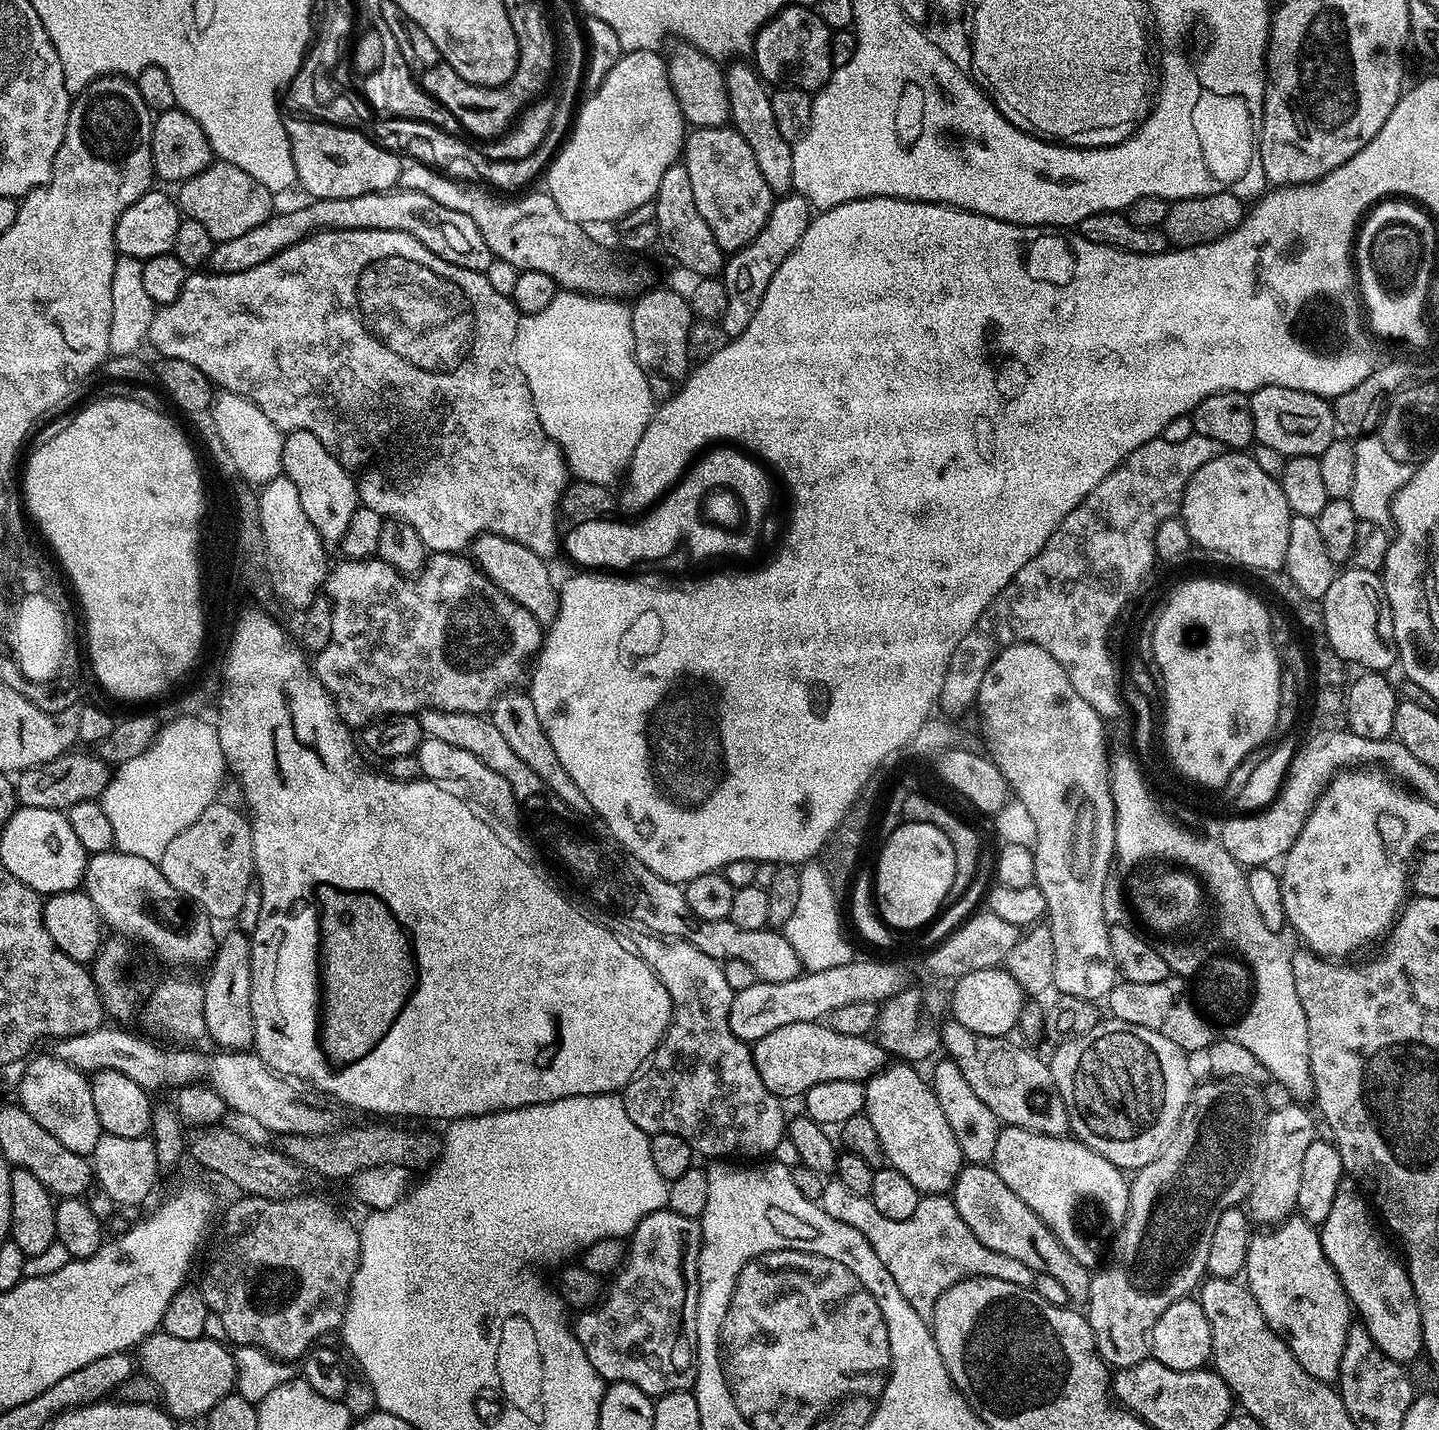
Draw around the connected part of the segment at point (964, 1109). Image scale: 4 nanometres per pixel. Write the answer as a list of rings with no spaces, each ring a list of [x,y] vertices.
[[[943,1058],[932,1068],[930,1083],[938,1098],[938,1106],[942,1106],[942,1114],[946,1114],[946,1122],[950,1122],[950,1130],[954,1130],[954,1138],[958,1138],[958,1146],[962,1150],[968,1164],[988,1164],[994,1154],[994,1146],[998,1146],[998,1134],[1002,1127],[990,1106],[974,1094],[970,1082],[966,1082],[962,1070],[951,1058]]]

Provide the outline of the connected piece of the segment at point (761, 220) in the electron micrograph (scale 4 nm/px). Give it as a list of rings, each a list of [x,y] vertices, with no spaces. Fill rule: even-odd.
[[[732,126],[692,128],[684,138],[682,166],[690,178],[694,206],[698,214],[702,214],[702,222],[710,226],[710,234],[714,234],[714,242],[718,242],[718,246],[726,254],[745,248],[760,233],[762,226],[766,226],[766,218],[774,203],[774,193],[762,178],[762,173],[755,162],[754,152],[747,145],[746,138],[736,132]]]

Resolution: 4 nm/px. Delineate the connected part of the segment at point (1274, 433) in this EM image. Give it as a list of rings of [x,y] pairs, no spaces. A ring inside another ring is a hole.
[[[1266,386],[1251,393],[1250,410],[1254,414],[1255,443],[1270,446],[1286,458],[1290,456],[1315,456],[1318,458],[1326,450],[1326,446],[1330,446],[1330,442],[1337,439],[1338,436],[1332,404],[1323,396],[1315,396],[1302,390],[1290,390],[1286,386]]]

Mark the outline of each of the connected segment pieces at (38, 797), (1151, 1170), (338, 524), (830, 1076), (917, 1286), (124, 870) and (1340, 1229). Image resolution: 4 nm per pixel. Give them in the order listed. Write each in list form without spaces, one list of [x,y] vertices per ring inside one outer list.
[[[69,751],[37,768],[27,768],[15,777],[16,799],[26,808],[54,808],[67,810],[78,802],[103,797],[110,779],[109,765],[99,755],[87,756],[84,752]]]
[[[1212,1078],[1209,1081],[1209,1084],[1204,1084],[1201,1088],[1200,1085],[1193,1087],[1190,1102],[1186,1106],[1186,1110],[1182,1114],[1182,1118],[1178,1122],[1174,1134],[1170,1138],[1170,1142],[1160,1151],[1158,1158],[1154,1158],[1154,1162],[1150,1162],[1144,1168],[1139,1169],[1133,1175],[1136,1177],[1131,1177],[1128,1190],[1128,1213],[1124,1219],[1123,1226],[1120,1227],[1119,1232],[1116,1233],[1110,1244],[1110,1256],[1112,1252],[1113,1264],[1109,1268],[1102,1269],[1100,1273],[1097,1271],[1090,1282],[1086,1315],[1090,1330],[1096,1339],[1096,1354],[1104,1359],[1105,1364],[1116,1370],[1129,1368],[1138,1362],[1149,1359],[1152,1331],[1158,1322],[1158,1318],[1162,1318],[1162,1314],[1174,1302],[1185,1299],[1191,1293],[1188,1291],[1192,1287],[1193,1291],[1205,1279],[1208,1271],[1210,1238],[1214,1238],[1214,1226],[1218,1226],[1218,1218],[1227,1208],[1235,1208],[1243,1205],[1248,1199],[1249,1190],[1252,1188],[1254,1145],[1257,1143],[1260,1125],[1264,1123],[1266,1115],[1264,1093],[1257,1085],[1247,1080],[1218,1080]]]
[[[290,432],[285,435],[282,446],[282,472],[290,478],[290,482],[294,482],[294,486],[298,486],[305,517],[313,523],[321,539],[324,542],[343,541],[358,507],[358,493],[352,473],[340,465],[340,461],[322,446],[322,442],[306,438],[302,432]]]
[[[794,1022],[790,1026],[778,1026],[770,1034],[751,1045],[752,1061],[766,1086],[781,1098],[787,1096],[803,1097],[810,1086],[818,1086],[818,1082],[838,1082],[839,1080],[859,1080],[866,1082],[874,1073],[880,1071],[886,1064],[886,1053],[875,1039],[868,1036],[851,1036],[838,1034],[838,1030],[829,1028],[824,1022]]]
[[[832,1178],[825,1183],[818,1203],[835,1223],[854,1226],[854,1230],[870,1242],[882,1266],[890,1270],[890,1278],[894,1278],[898,1290],[902,1290],[902,1298],[906,1298],[921,1314],[931,1313],[936,1299],[947,1288],[970,1276],[1002,1278],[1002,1282],[1014,1282],[1023,1288],[1033,1283],[1034,1274],[1026,1262],[998,1254],[998,1250],[990,1250],[990,1246],[978,1242],[974,1230],[962,1222],[962,1214],[958,1214],[951,1195],[925,1195],[910,1218],[895,1220],[886,1218],[886,1214],[878,1214],[878,1206],[874,1206],[871,1196],[854,1194],[854,1190],[846,1190],[840,1180]]]
[[[119,850],[97,852],[87,857],[82,884],[88,897],[100,911],[101,921],[105,925],[113,923],[118,928],[124,928],[124,931],[131,932],[134,936],[144,936],[144,940],[156,944],[156,948],[160,948],[160,952],[164,952],[164,957],[167,957],[170,962],[175,961],[179,966],[185,966],[185,964],[207,965],[216,955],[217,933],[214,931],[211,936],[208,936],[208,933],[214,930],[212,917],[203,908],[177,894],[174,886],[170,886],[170,882],[166,882],[166,878],[160,873],[159,863]]]
[[[1341,1186],[1334,1198],[1334,1206],[1330,1206],[1330,1214],[1326,1214],[1326,1222],[1319,1225],[1322,1250],[1334,1266],[1349,1303],[1357,1315],[1362,1316],[1361,1321],[1378,1348],[1390,1359],[1410,1364],[1418,1354],[1421,1355],[1423,1340],[1420,1337],[1421,1312],[1414,1298],[1408,1269],[1384,1241],[1385,1233],[1376,1229],[1369,1201],[1352,1188]]]

